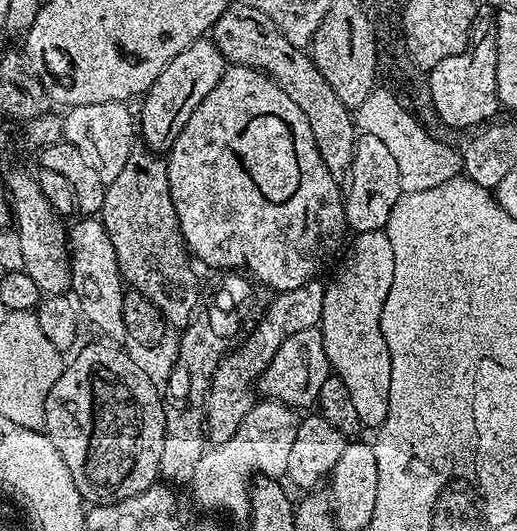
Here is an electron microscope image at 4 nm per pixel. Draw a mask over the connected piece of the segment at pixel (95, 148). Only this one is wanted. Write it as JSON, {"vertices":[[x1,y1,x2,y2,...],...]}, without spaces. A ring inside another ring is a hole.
{"vertices":[[126,102,81,105,70,108,63,115,63,139,85,153,85,161,89,161,89,165,101,173,106,184,120,176,121,169,125,169,125,161,129,161,137,143,137,119,127,107,130,106]]}

